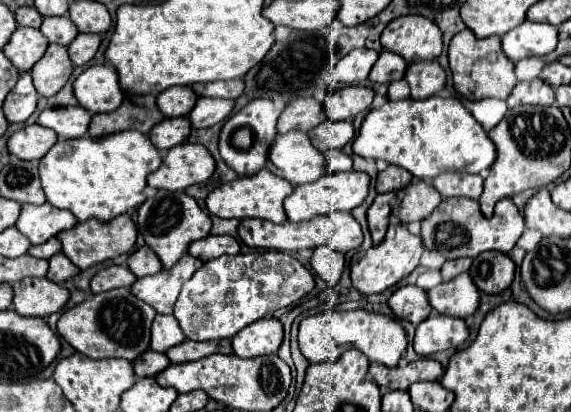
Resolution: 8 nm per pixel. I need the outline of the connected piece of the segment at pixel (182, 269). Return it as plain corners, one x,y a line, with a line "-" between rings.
185,255
173,265
173,269
163,269
157,275
141,277
131,285
131,293
157,309
157,313
173,313
173,305
179,297
179,291
187,279
193,277
193,273
203,263
191,255

